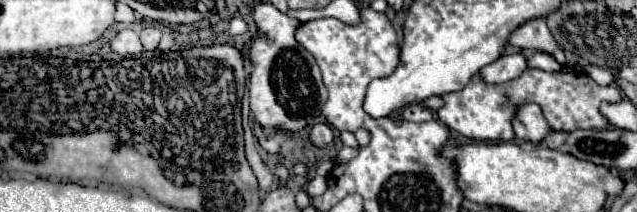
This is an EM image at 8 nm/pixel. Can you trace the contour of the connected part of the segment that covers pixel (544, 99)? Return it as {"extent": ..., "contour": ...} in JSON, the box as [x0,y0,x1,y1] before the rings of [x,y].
{"extent":[437,68,621,142],"contour":[[[527,68],[517,80],[509,80],[503,84],[487,84],[481,74],[475,74],[461,92],[441,94],[441,98],[445,104],[437,110],[437,116],[447,128],[473,140],[507,142],[515,138],[511,120],[523,104],[539,104],[543,108],[543,116],[555,132],[573,132],[579,128],[607,128],[607,120],[599,116],[599,102],[621,100],[621,94],[619,88],[599,86],[583,72],[543,72],[537,68]]]}

